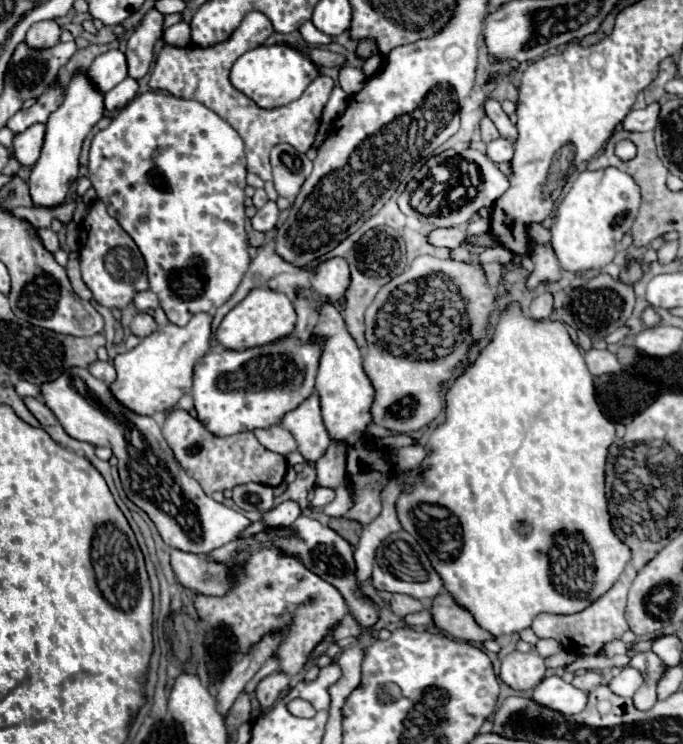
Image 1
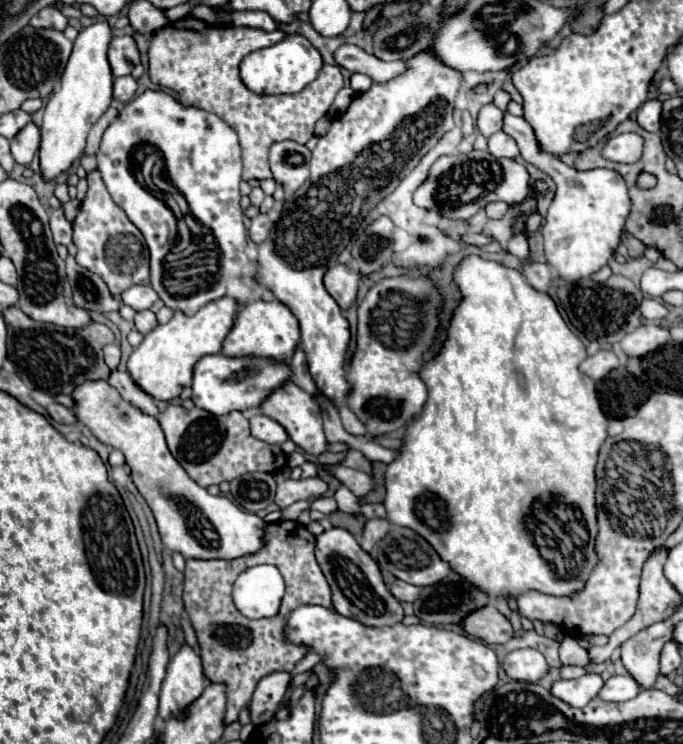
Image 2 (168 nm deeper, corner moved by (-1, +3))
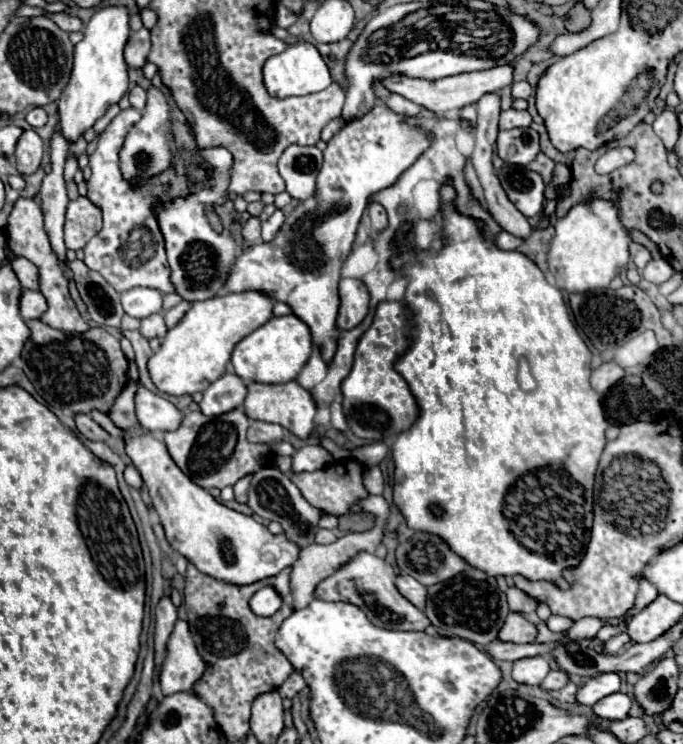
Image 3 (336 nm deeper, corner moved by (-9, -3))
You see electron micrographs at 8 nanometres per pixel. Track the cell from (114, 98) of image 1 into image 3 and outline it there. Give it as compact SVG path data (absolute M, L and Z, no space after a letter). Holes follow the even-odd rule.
M133 87L131 91L129 91L129 101L131 101L131 107L135 107L135 109L143 109L145 107L145 89L143 87Z

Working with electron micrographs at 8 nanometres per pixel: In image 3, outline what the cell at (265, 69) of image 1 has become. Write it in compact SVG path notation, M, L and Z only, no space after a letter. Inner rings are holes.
M299 41L295 45L289 45L283 53L273 55L265 61L263 83L265 83L265 89L269 95L283 99L283 97L293 97L293 95L307 95L307 93L323 91L325 87L331 85L331 75L329 75L327 63L319 55L317 47L307 41Z

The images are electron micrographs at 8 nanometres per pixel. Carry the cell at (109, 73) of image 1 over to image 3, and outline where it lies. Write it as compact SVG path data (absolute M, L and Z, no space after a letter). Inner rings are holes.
M143 27L137 33L131 33L127 45L125 45L125 63L129 69L141 69L147 63L151 51L149 31Z

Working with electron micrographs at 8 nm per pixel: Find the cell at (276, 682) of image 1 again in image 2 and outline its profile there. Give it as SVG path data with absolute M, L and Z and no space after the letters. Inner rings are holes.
M271 673L257 683L249 703L249 715L253 725L257 727L265 725L269 723L269 719L275 717L277 709L281 707L283 695L289 687L289 681L291 681L289 673Z

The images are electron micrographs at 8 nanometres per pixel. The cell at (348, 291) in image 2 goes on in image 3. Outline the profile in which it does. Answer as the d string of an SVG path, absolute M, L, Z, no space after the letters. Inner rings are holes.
M341 279L339 283L339 329L353 329L363 321L369 311L369 291L361 279Z

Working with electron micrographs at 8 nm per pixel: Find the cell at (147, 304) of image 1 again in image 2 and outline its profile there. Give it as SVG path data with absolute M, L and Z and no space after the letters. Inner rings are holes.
M133 285L121 293L121 301L135 311L151 309L151 305L159 299L159 295L153 291L151 285Z

